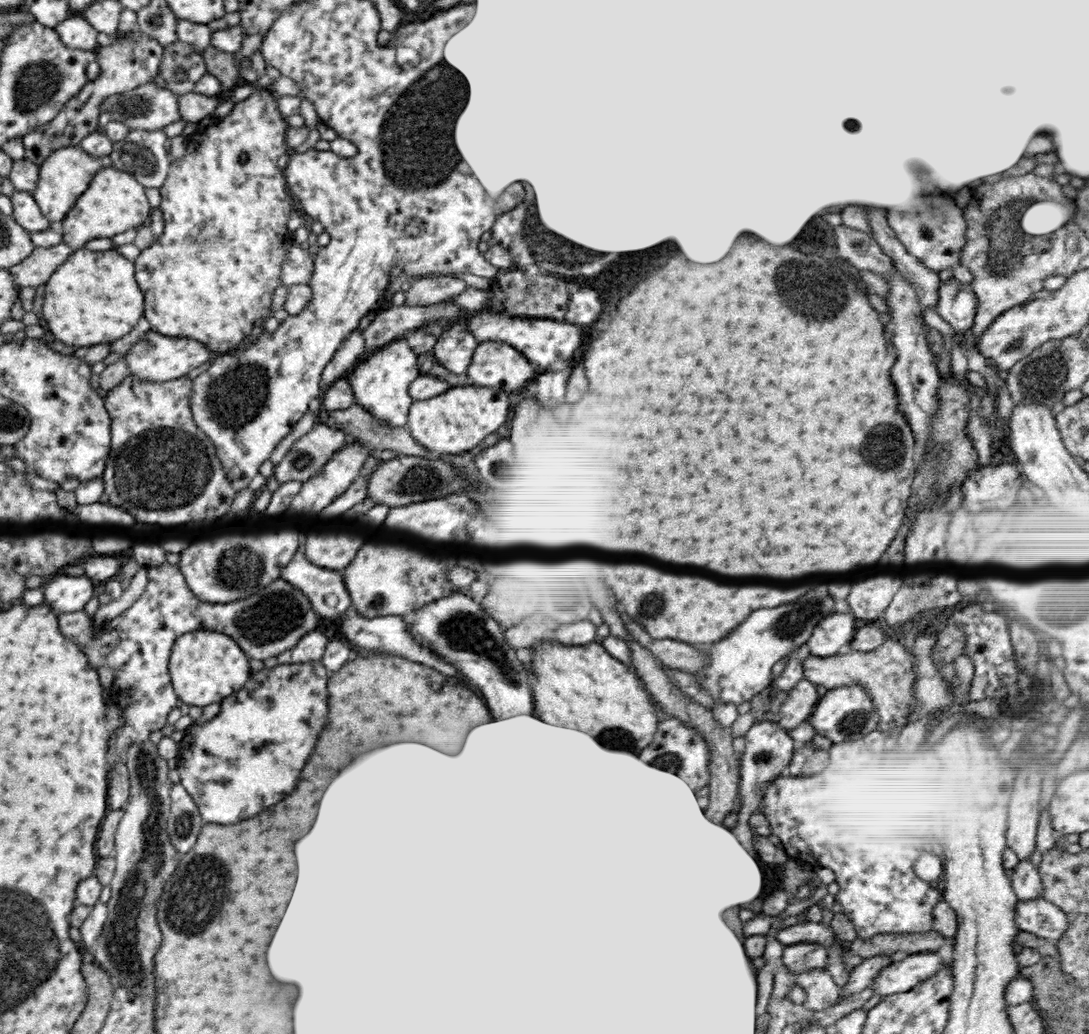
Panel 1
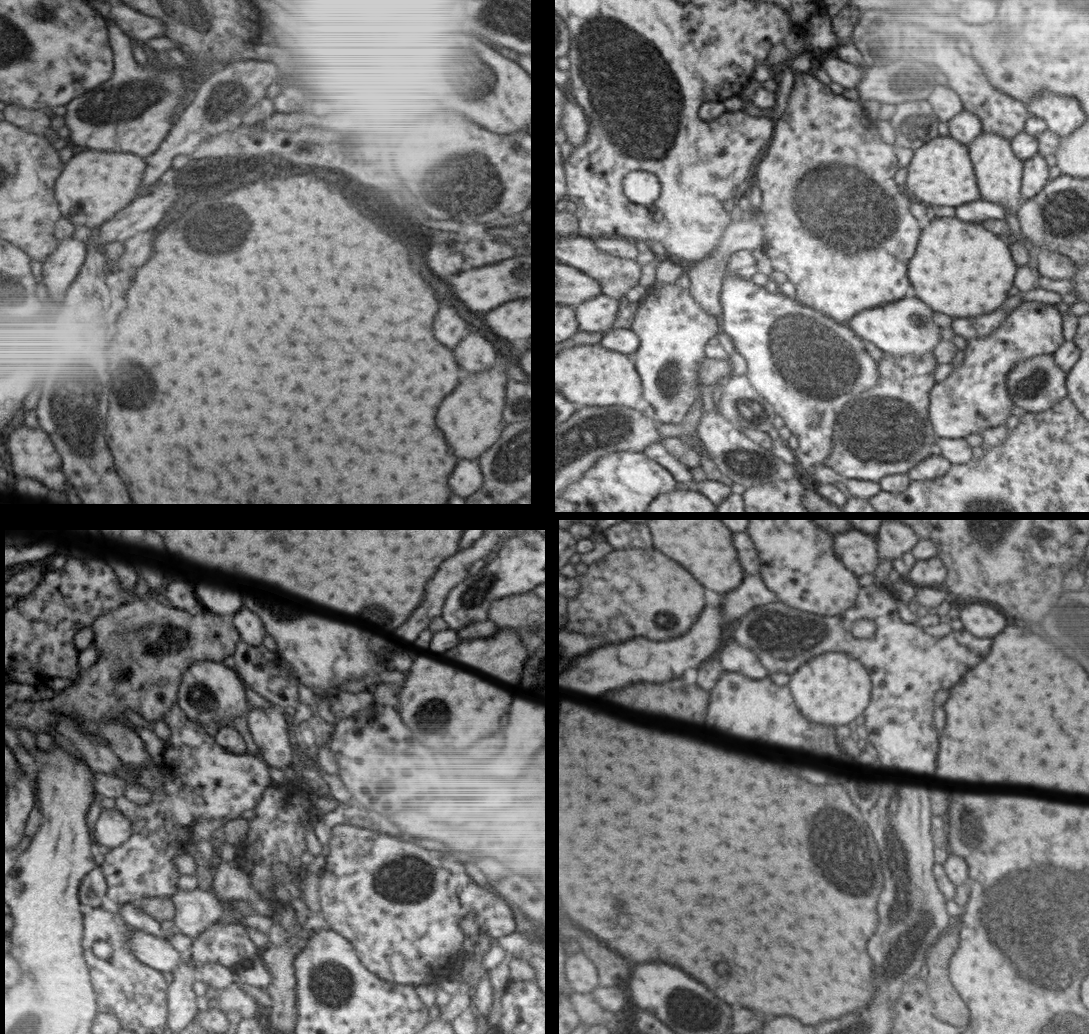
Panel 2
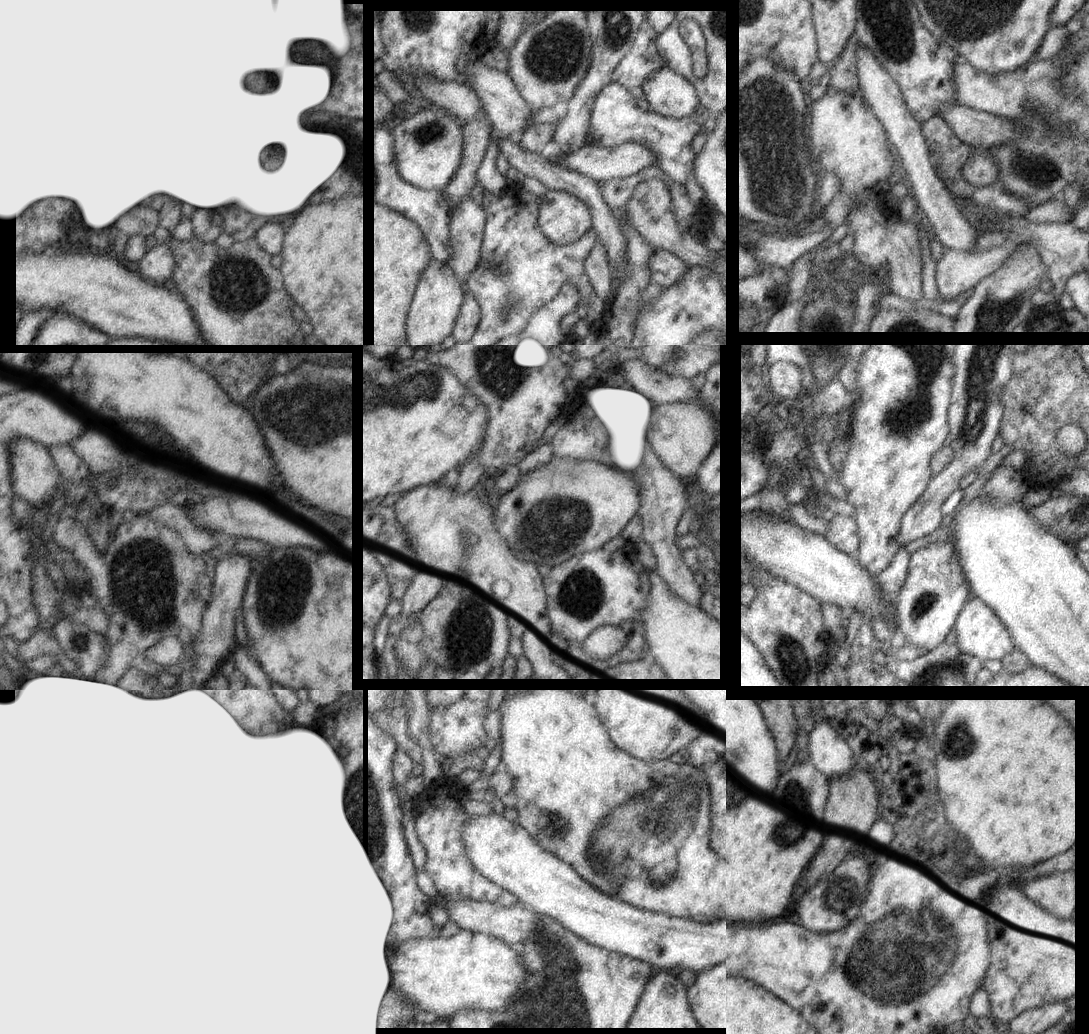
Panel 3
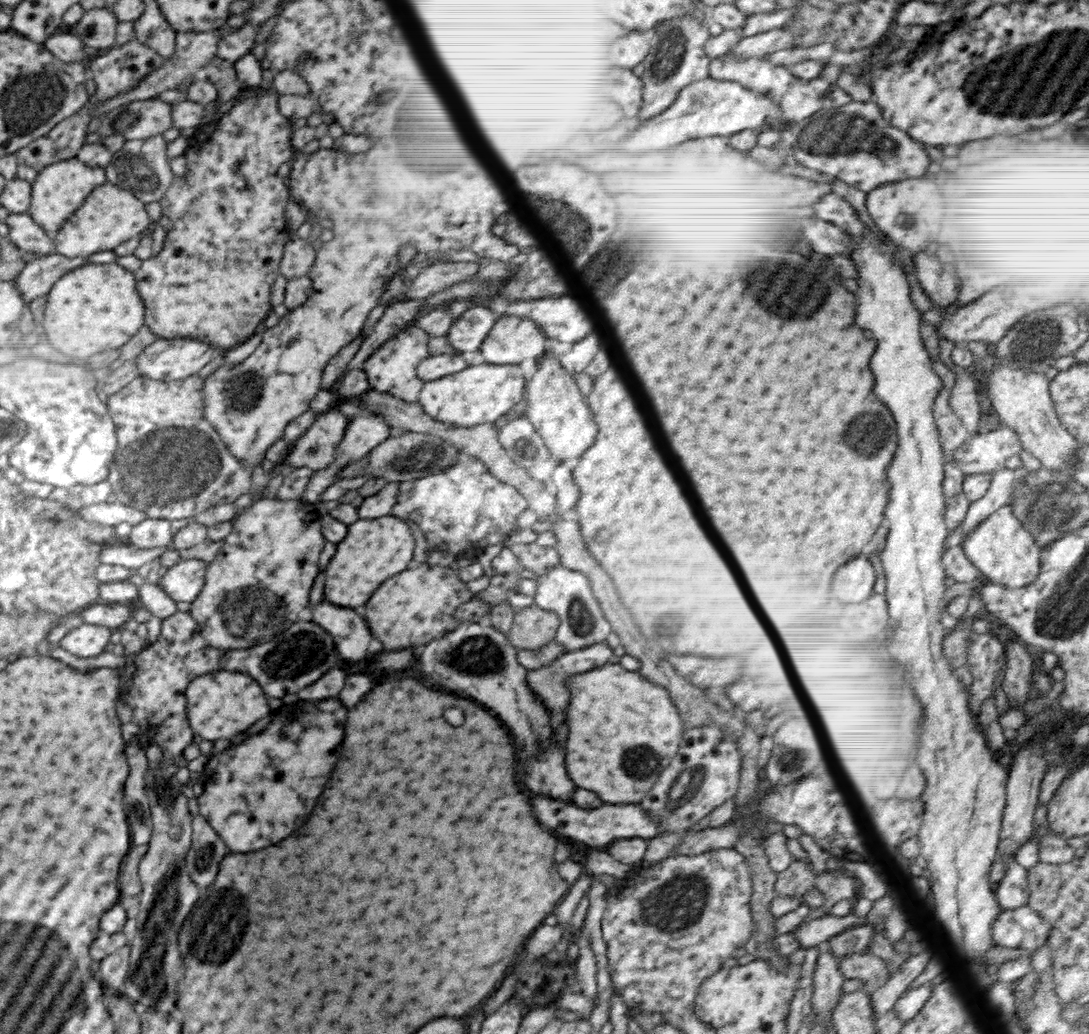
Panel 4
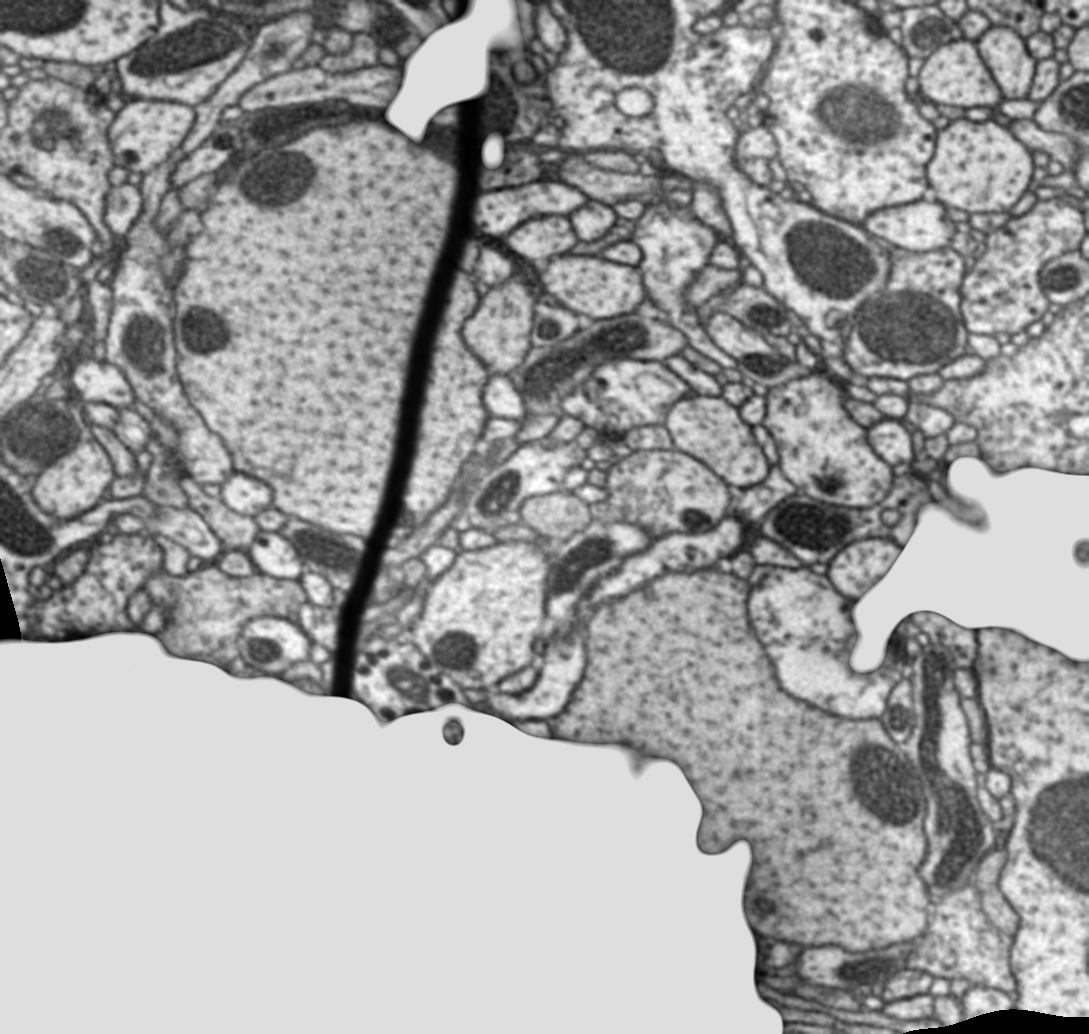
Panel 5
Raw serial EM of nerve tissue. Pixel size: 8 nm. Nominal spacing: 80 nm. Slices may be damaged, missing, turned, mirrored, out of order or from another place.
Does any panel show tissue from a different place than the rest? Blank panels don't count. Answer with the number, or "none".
3

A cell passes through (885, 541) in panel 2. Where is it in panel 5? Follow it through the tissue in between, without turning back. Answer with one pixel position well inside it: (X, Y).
(932, 422)

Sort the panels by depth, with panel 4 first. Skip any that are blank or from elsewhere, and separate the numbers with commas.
4, 1, 5, 2

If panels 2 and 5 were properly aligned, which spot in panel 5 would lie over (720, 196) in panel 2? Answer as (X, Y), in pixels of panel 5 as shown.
(724, 109)

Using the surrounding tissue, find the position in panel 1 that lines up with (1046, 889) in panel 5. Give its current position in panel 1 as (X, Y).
(44, 1005)

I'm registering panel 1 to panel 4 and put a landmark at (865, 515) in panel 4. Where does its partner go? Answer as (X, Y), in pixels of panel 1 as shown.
(877, 536)

